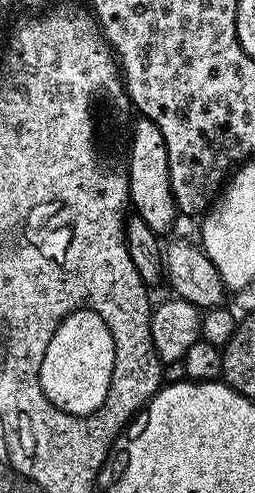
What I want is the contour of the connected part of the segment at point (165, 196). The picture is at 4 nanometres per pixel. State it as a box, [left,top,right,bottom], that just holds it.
[127,117,178,233]

